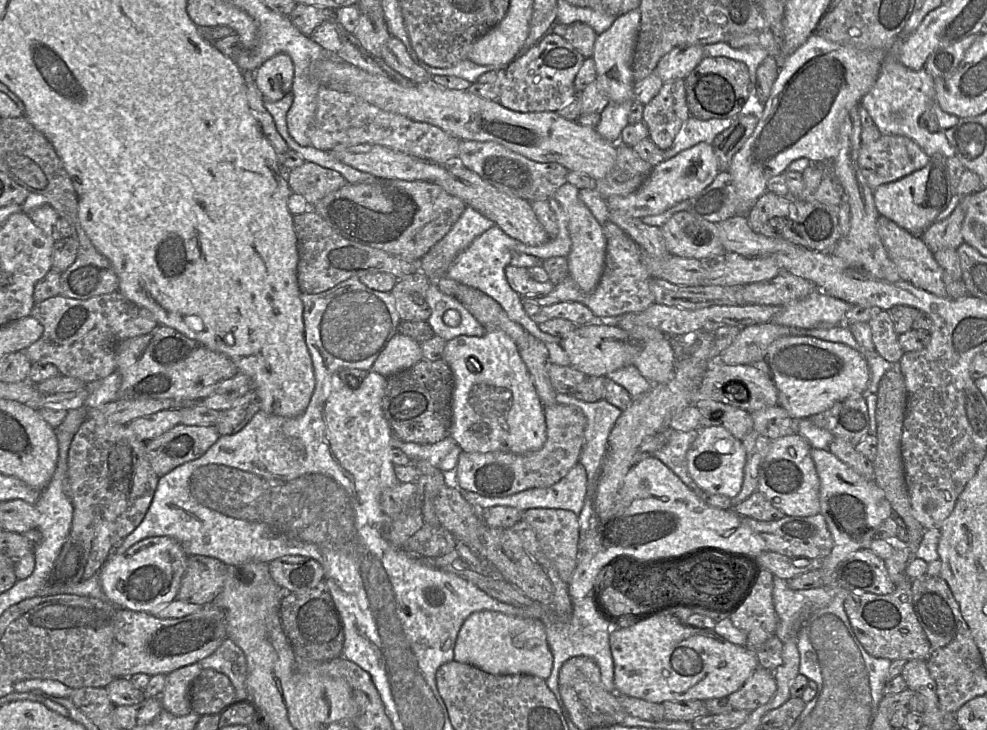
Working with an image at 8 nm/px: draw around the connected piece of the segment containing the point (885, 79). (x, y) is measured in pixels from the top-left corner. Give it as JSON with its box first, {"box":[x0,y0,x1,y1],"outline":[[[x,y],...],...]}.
{"box":[860,42,959,159],"outline":[[[898,42],[888,52],[875,85],[862,98],[860,107],[867,111],[881,135],[907,137],[929,157],[940,153],[948,159],[955,155],[947,131],[958,123],[959,117],[940,108],[936,100],[934,79],[927,71],[913,71],[900,63]]]}

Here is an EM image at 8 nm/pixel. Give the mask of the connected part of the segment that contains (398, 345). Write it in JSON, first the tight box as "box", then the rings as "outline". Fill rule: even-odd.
{"box":[373,333,422,376],"outline":[[[396,333],[373,364],[376,373],[390,376],[411,368],[422,359],[421,346],[407,335]]]}

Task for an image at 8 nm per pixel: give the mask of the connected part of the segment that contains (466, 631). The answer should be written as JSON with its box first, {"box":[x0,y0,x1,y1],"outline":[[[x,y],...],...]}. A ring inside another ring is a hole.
{"box":[454,610,553,681],"outline":[[[489,610],[473,612],[463,622],[454,646],[454,660],[493,675],[527,674],[544,681],[553,666],[546,625],[542,621]]]}

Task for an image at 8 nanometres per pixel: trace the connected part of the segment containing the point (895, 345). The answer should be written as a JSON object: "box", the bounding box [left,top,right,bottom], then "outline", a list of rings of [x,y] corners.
{"box":[868,310,904,364],"outline":[[[875,310],[868,323],[875,350],[888,362],[899,364],[904,351],[899,344],[890,312]]]}

